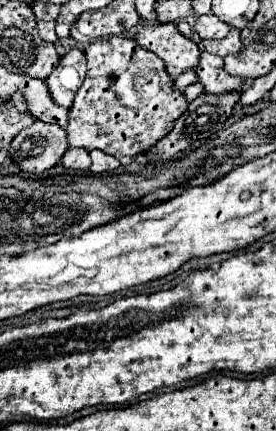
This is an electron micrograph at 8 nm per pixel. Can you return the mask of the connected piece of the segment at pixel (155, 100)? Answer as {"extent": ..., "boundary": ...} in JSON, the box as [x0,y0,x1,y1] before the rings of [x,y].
{"extent":[66,37,188,159],"boundary":[[[128,37],[98,39],[94,45],[88,45],[86,59],[88,59],[88,73],[74,97],[74,105],[70,107],[70,123],[66,125],[70,147],[82,147],[88,151],[100,149],[118,159],[134,157],[138,153],[144,153],[166,133],[170,133],[174,121],[188,107],[184,93],[172,89],[174,83],[166,75],[164,63],[152,51],[142,49],[134,39]]]}

